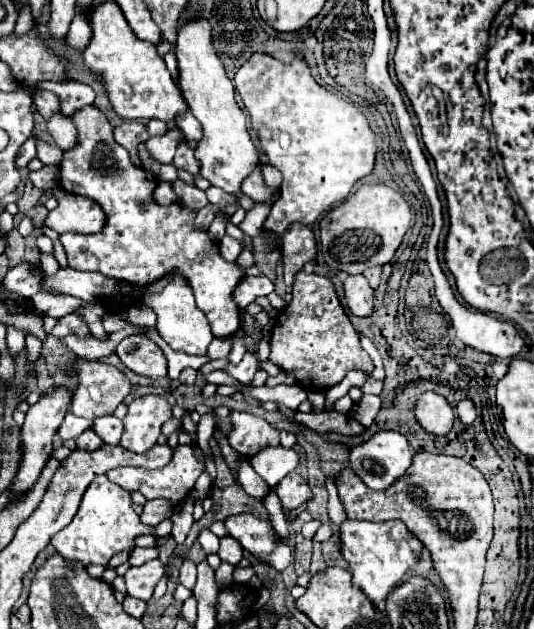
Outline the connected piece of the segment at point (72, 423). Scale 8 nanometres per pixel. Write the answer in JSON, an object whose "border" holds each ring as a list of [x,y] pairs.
{"border":[[[68,411],[62,427],[58,429],[58,435],[60,435],[62,439],[76,439],[76,437],[82,435],[86,429],[92,429],[92,425],[94,425],[94,421],[82,419],[82,417],[74,417],[74,413]]]}

